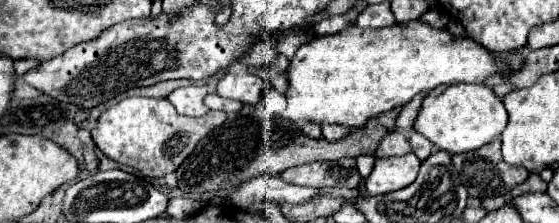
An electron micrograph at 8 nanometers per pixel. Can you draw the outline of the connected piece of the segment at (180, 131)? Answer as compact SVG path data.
M125 98L99 116L91 132L97 148L111 160L139 170L143 176L161 178L175 172L193 152L197 142L225 122L223 112L209 110L205 116L179 116L167 98Z

